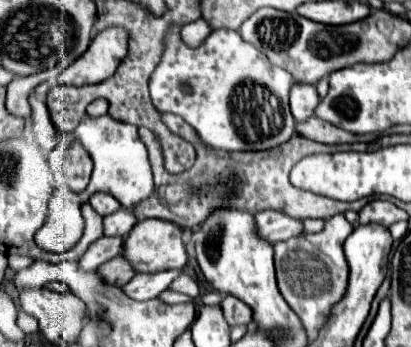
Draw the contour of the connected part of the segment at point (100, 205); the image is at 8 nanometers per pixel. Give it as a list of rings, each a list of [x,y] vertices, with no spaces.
[[[104,192],[92,194],[92,198],[88,202],[100,216],[108,216],[108,214],[120,210],[120,202],[112,194],[104,194]]]

